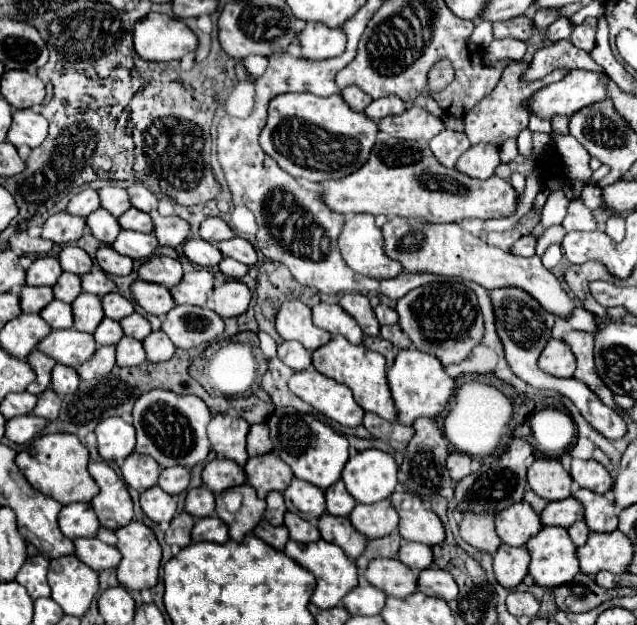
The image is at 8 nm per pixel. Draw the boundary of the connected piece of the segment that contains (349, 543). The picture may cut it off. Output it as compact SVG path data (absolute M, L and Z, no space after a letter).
M323 513L319 519L319 533L325 541L339 545L351 559L357 559L367 545L367 539L357 533L357 529L353 529L347 517L333 517L329 513Z

